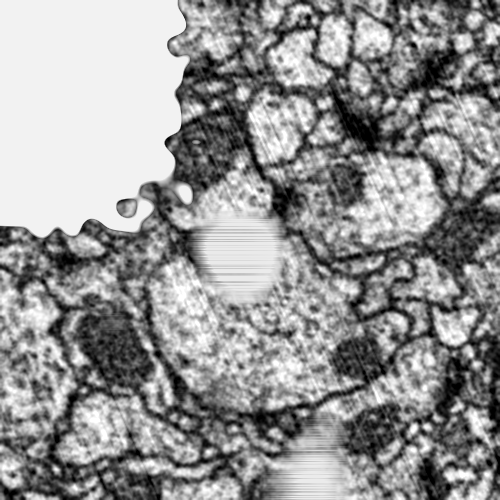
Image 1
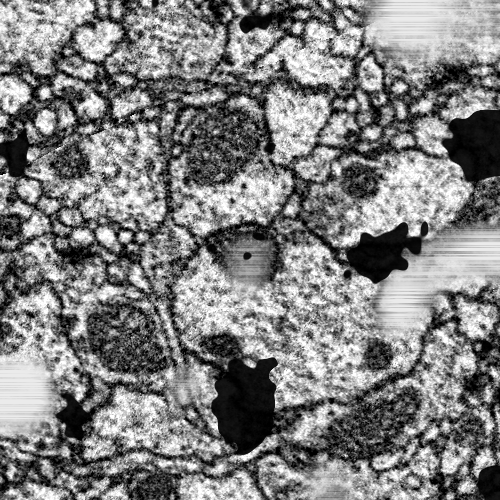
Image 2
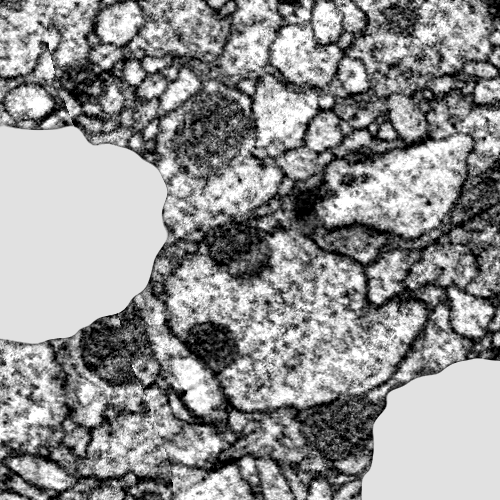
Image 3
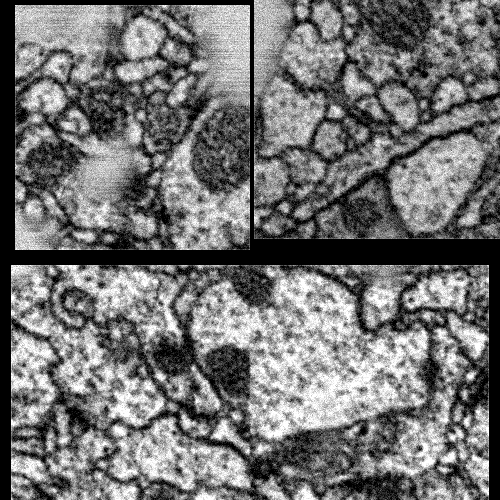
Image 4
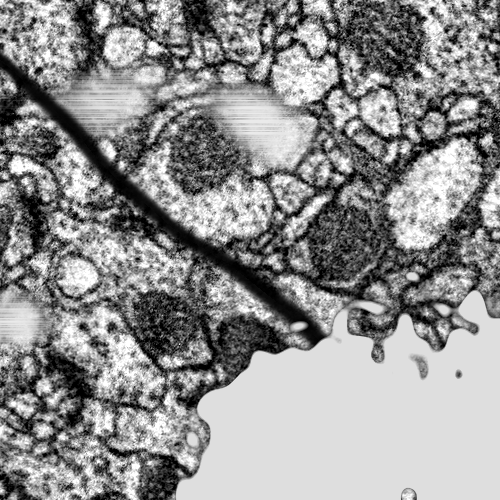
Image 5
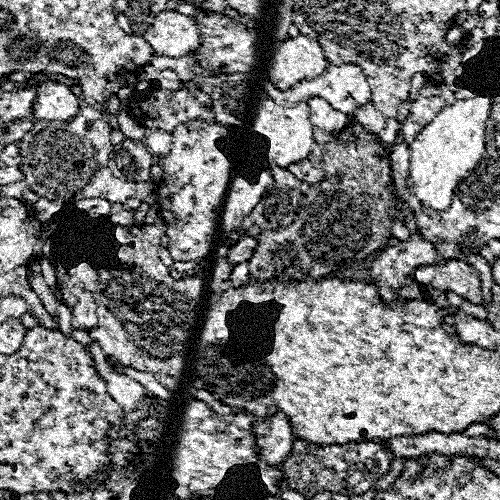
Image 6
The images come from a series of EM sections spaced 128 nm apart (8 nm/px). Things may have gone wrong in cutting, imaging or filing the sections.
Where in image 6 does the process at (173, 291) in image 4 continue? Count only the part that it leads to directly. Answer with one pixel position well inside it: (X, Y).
(151, 323)

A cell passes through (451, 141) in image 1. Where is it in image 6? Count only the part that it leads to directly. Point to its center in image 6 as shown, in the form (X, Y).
(345, 87)

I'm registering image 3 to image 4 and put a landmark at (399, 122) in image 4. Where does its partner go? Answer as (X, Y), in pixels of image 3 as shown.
(393, 122)

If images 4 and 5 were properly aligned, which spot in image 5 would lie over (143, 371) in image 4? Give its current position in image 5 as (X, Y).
(145, 343)

